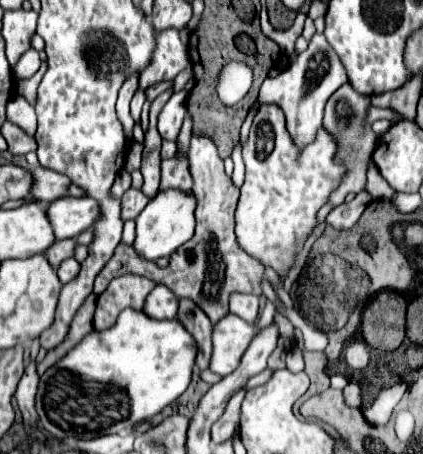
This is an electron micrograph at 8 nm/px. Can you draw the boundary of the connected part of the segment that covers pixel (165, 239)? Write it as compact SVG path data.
M180 190L158 192L136 218L136 240L132 244L134 252L146 260L158 260L176 252L176 248L180 248L194 234L194 208L196 198L192 194L184 194Z

